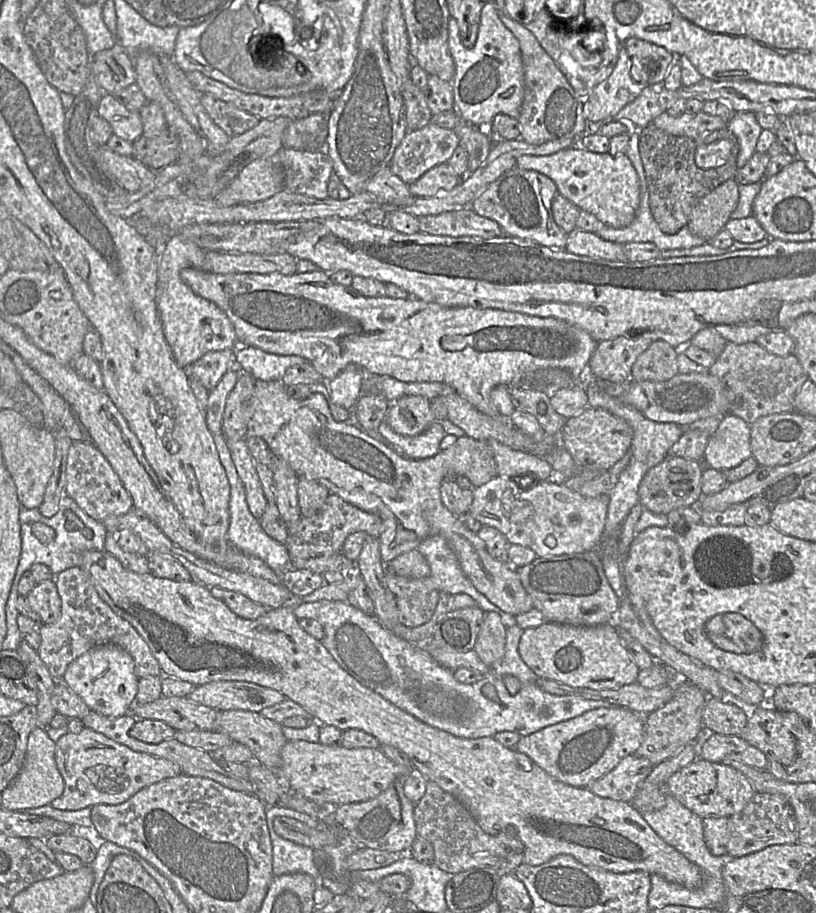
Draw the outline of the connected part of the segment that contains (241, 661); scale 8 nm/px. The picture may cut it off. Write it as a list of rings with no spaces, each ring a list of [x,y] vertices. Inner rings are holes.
[[[105,550],[84,552],[83,554],[81,554],[81,565],[79,567],[85,571],[100,598],[105,603],[107,603],[118,616],[128,621],[142,636],[142,638],[150,647],[151,652],[160,663],[163,676],[169,676],[180,679],[182,681],[190,682],[195,687],[217,681],[244,681],[258,684],[265,688],[270,688],[281,692],[286,698],[291,699],[292,701],[305,708],[313,717],[319,719],[322,723],[326,725],[335,726],[343,732],[348,729],[358,729],[373,735],[377,738],[380,745],[391,745],[404,752],[410,758],[414,768],[418,769],[427,778],[427,780],[435,782],[445,792],[454,796],[469,811],[469,813],[473,816],[475,821],[484,832],[490,835],[496,835],[505,829],[513,829],[524,845],[523,864],[539,866],[558,855],[566,854],[574,857],[577,861],[585,866],[600,868],[614,873],[643,871],[648,873],[649,875],[657,874],[668,881],[678,883],[688,889],[696,890],[702,886],[704,882],[704,874],[702,870],[696,864],[688,860],[681,852],[667,844],[661,837],[659,837],[643,819],[642,814],[637,811],[629,802],[621,802],[608,798],[602,798],[592,793],[588,788],[576,788],[566,785],[548,775],[528,756],[516,751],[513,748],[504,747],[499,742],[497,742],[494,737],[464,739],[456,737],[446,731],[434,728],[417,719],[413,715],[407,713],[406,711],[400,709],[399,707],[395,706],[371,689],[363,686],[347,671],[345,671],[337,663],[337,661],[329,653],[329,651],[324,647],[322,641],[319,641],[308,634],[299,625],[299,620],[294,614],[294,608],[301,603],[313,603],[322,600],[347,601],[349,593],[354,589],[358,582],[358,576],[361,576],[356,569],[356,566],[355,568],[349,569],[345,572],[345,578],[342,582],[324,584],[322,587],[306,596],[293,596],[285,606],[269,609],[266,614],[255,620],[247,620],[237,616],[228,608],[228,606],[224,602],[214,598],[211,595],[209,588],[201,583],[198,583],[194,580],[186,582],[176,582],[166,578],[155,577],[151,573],[137,574],[125,569],[113,555],[109,554]]]

